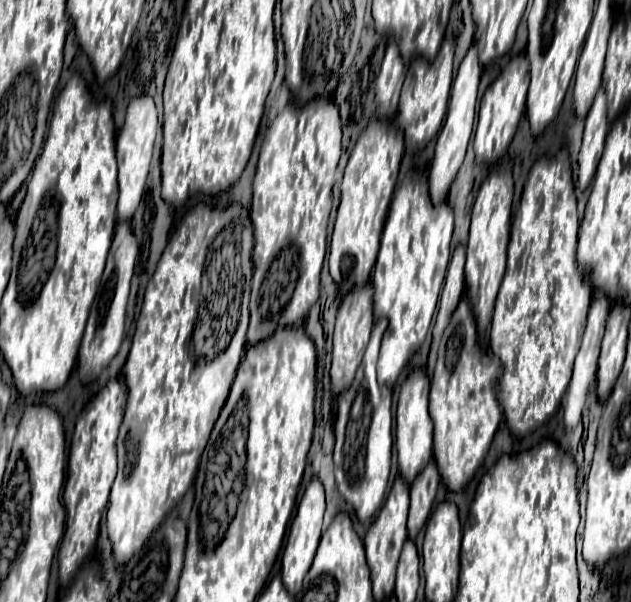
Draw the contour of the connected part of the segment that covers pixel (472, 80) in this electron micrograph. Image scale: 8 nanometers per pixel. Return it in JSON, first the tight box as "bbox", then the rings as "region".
{"bbox":[430,46,480,202],"region":[[[470,46],[464,60],[458,66],[456,78],[452,82],[450,88],[450,102],[448,102],[448,112],[446,112],[446,120],[444,126],[438,134],[436,140],[436,148],[434,148],[434,160],[432,160],[432,170],[430,170],[430,198],[432,202],[444,202],[448,196],[448,188],[464,160],[466,148],[468,148],[468,140],[472,134],[472,124],[474,124],[474,108],[476,108],[476,94],[478,94],[478,82],[480,82],[480,62],[476,56],[476,48]]]}

